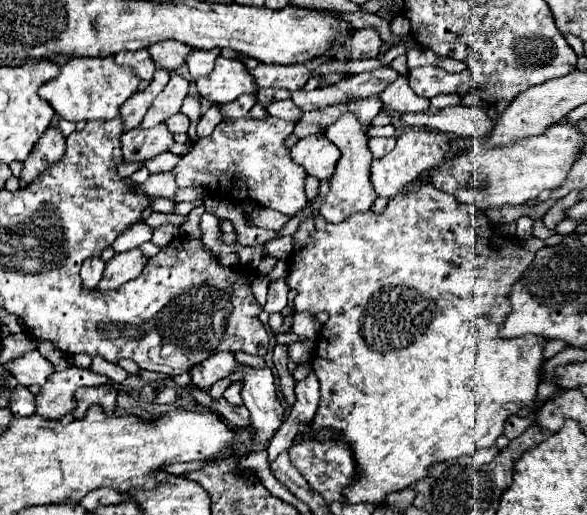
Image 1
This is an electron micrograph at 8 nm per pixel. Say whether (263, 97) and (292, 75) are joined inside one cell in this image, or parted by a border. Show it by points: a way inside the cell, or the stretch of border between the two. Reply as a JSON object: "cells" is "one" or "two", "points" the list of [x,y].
{"cells":"two","points":[[259,89],[269,87],[281,88],[289,90],[291,93]]}

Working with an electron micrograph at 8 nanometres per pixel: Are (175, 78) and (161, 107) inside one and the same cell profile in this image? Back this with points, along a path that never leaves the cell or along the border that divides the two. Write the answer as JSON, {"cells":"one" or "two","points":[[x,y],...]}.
{"cells":"one","points":[[174,95]]}

